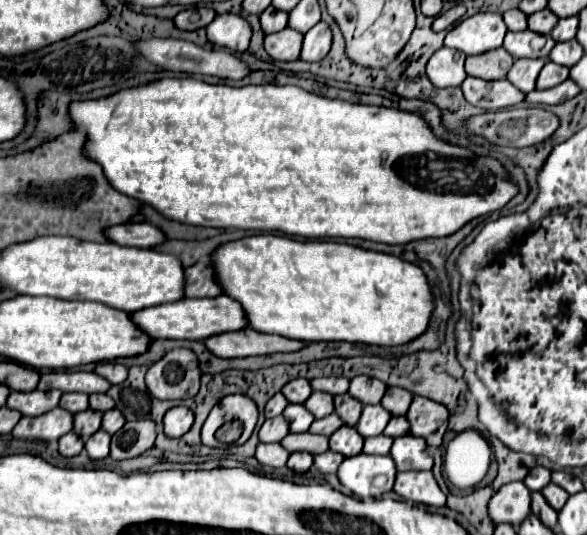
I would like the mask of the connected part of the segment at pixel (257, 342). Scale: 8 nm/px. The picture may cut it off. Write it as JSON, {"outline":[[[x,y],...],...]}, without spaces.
{"outline":[[[252,328],[216,334],[206,338],[204,344],[208,350],[220,358],[242,358],[242,356],[264,356],[276,352],[294,352],[304,346],[290,338],[280,338],[276,334],[256,334]]]}

